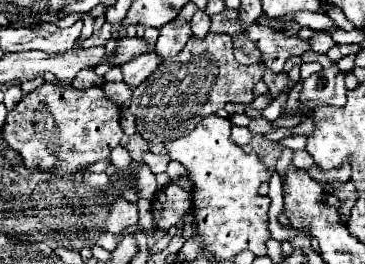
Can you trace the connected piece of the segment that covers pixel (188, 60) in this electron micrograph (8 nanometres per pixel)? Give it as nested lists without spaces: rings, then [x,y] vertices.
[[[207,33],[203,39],[191,37],[175,59],[165,59],[159,71],[133,89],[131,113],[137,119],[137,133],[145,141],[167,143],[191,131],[203,117],[217,113],[225,103],[251,103],[253,87],[263,77],[263,63],[241,65],[233,57],[233,37],[227,33]]]

